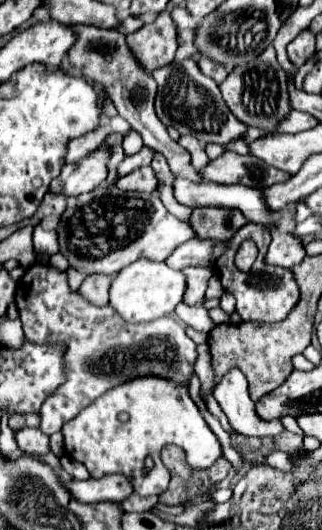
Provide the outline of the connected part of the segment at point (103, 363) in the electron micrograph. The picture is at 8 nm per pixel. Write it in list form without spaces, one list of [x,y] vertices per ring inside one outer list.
[[[42,263],[28,267],[18,281],[16,305],[24,335],[30,343],[64,343],[66,347],[62,357],[66,381],[46,397],[40,409],[40,429],[46,435],[60,431],[66,421],[74,419],[94,399],[132,379],[154,375],[170,379],[176,385],[190,385],[198,357],[196,343],[172,317],[140,325],[122,323],[110,307],[94,307],[78,293],[72,293],[66,283],[66,273]]]

